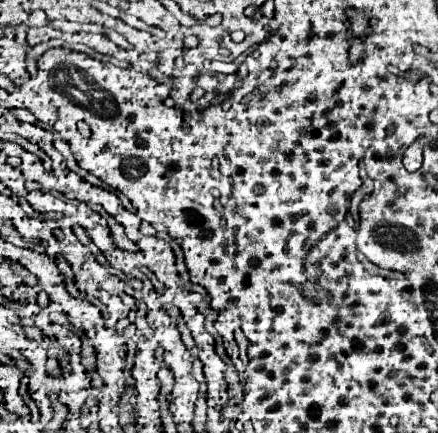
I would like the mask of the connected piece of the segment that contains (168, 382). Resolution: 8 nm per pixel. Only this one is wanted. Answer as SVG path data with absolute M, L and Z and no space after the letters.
M161 368L157 375L162 386L159 396L167 396L167 394L172 391L173 385L175 384L173 372L169 368Z

